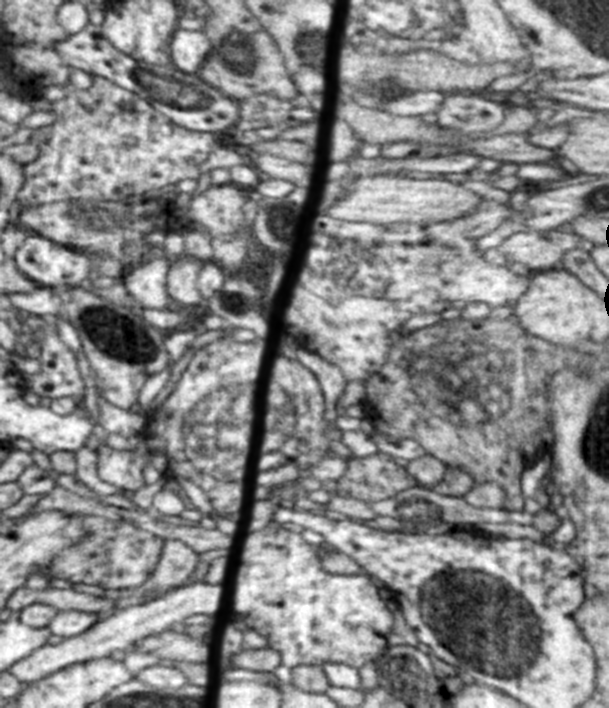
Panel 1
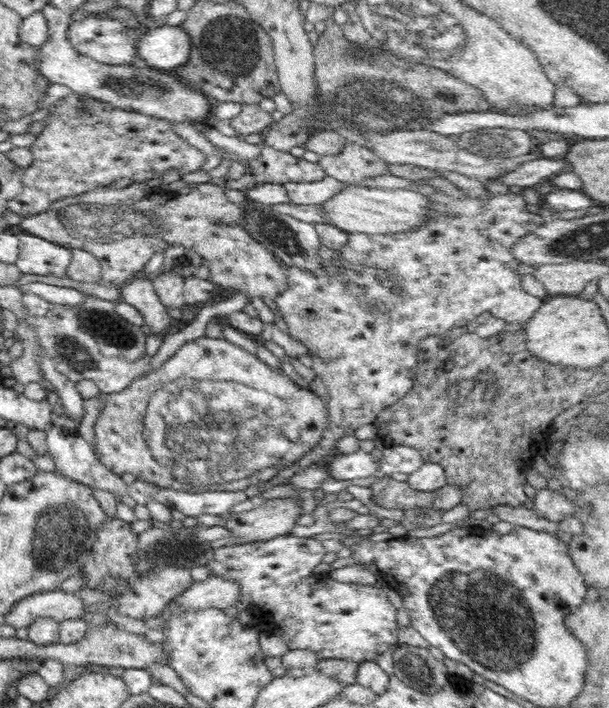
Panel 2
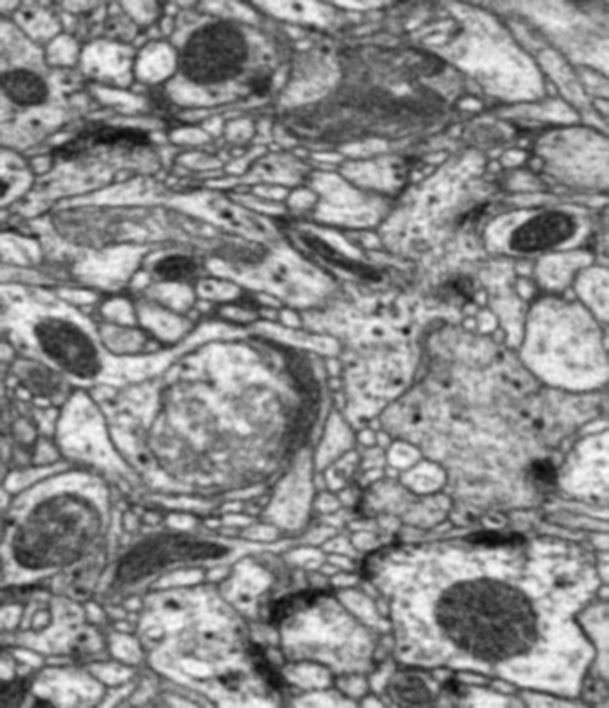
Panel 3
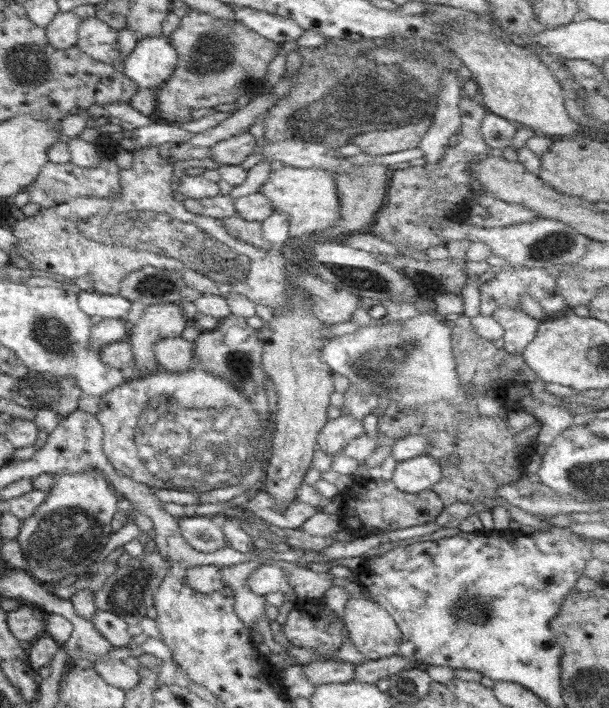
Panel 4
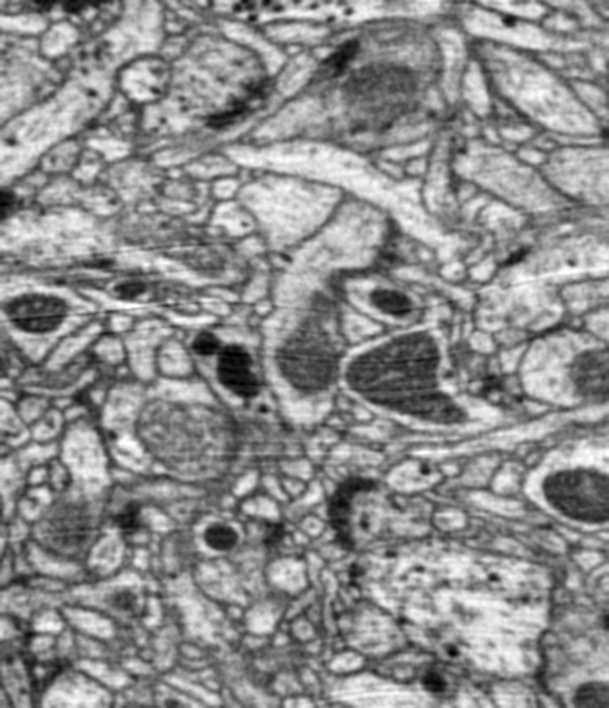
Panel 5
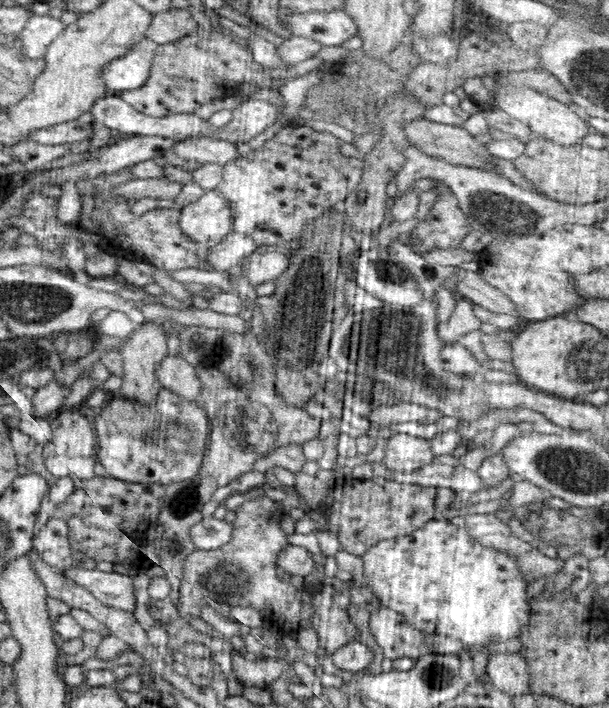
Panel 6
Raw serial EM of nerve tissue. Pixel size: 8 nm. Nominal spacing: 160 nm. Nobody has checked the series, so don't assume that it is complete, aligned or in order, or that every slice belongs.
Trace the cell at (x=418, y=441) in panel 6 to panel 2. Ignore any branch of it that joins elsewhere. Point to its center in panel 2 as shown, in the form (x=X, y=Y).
(x=429, y=478)

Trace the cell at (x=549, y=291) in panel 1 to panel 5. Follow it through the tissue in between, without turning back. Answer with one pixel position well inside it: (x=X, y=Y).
(x=564, y=368)

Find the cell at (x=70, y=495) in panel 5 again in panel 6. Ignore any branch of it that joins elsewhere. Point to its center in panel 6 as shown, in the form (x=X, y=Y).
(x=72, y=450)

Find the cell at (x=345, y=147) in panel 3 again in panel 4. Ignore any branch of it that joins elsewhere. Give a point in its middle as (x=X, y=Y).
(x=376, y=143)

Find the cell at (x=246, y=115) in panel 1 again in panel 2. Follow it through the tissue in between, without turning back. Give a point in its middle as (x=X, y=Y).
(x=252, y=119)

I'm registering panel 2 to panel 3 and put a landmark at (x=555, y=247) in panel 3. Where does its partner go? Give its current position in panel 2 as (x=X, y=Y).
(x=582, y=259)

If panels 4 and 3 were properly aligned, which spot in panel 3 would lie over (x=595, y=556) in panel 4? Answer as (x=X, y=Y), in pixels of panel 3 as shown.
(x=608, y=562)

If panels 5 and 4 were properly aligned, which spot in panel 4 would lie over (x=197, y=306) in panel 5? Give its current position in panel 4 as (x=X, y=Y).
(x=206, y=311)

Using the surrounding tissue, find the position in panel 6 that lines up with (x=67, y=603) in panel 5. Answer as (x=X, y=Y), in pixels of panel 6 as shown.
(x=85, y=616)

